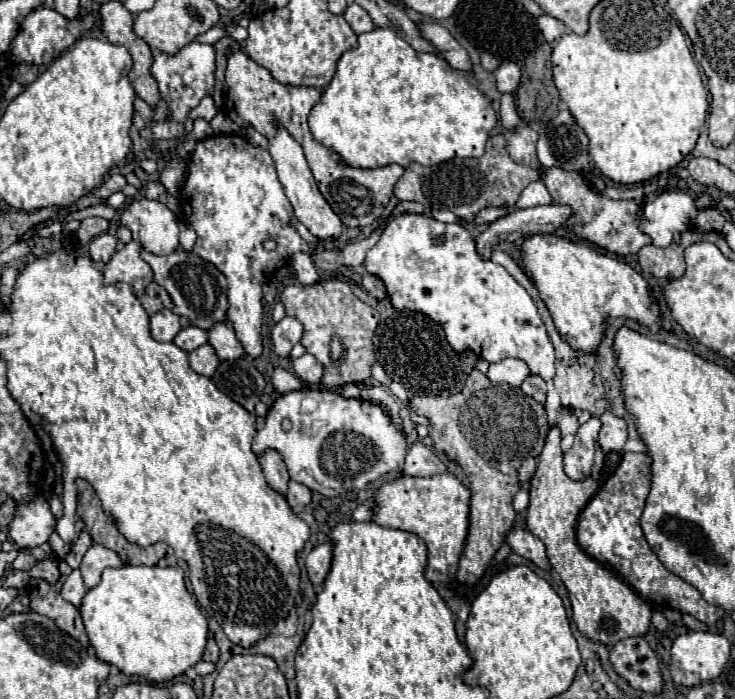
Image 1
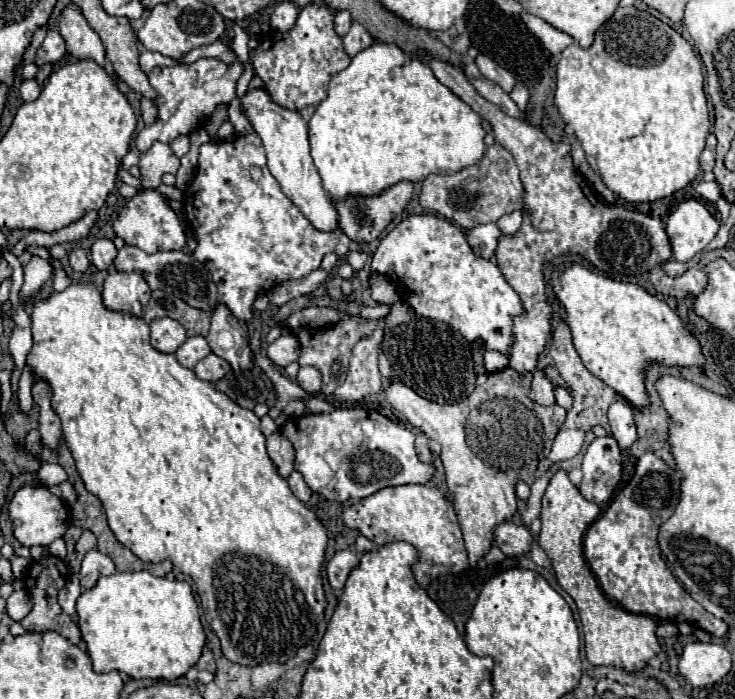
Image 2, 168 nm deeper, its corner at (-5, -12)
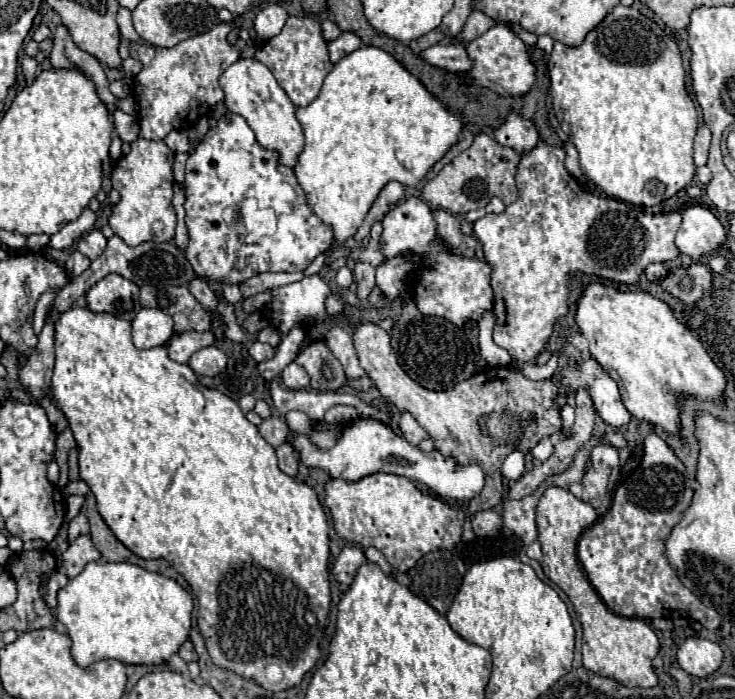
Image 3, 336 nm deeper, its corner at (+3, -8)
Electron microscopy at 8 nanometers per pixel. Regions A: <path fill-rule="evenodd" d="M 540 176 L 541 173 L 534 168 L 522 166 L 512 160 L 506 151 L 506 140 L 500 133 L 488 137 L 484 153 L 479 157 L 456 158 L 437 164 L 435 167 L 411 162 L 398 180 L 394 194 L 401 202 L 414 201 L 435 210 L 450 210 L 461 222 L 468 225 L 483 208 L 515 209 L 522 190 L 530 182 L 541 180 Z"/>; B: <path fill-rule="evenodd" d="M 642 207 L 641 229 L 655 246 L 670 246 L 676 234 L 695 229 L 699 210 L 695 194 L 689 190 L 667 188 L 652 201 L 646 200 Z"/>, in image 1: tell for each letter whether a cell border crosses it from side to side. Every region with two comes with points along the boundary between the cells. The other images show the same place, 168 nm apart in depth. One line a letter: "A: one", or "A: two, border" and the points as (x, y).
A: one
B: one

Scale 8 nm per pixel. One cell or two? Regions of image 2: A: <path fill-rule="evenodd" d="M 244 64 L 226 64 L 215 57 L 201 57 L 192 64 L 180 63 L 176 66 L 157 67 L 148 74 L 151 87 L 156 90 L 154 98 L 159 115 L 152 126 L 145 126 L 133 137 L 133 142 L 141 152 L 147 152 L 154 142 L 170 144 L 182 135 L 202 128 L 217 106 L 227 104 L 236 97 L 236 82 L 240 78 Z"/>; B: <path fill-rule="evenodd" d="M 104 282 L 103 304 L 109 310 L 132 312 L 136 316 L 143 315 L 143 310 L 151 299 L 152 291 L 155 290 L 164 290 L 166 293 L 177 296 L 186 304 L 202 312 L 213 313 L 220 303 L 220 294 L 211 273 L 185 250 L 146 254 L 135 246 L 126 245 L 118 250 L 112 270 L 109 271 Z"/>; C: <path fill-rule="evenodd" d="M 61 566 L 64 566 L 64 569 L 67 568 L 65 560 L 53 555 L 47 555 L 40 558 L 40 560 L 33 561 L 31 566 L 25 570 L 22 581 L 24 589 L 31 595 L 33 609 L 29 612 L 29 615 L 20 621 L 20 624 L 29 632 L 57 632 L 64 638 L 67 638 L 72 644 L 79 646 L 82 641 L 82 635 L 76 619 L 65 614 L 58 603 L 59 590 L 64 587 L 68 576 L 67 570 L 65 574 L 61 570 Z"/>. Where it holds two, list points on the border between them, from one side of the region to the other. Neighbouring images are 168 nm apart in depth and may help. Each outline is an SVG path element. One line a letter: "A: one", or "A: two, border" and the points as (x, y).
A: one
B: two, border (112, 270), (125, 272), (140, 270), (151, 291)
C: one

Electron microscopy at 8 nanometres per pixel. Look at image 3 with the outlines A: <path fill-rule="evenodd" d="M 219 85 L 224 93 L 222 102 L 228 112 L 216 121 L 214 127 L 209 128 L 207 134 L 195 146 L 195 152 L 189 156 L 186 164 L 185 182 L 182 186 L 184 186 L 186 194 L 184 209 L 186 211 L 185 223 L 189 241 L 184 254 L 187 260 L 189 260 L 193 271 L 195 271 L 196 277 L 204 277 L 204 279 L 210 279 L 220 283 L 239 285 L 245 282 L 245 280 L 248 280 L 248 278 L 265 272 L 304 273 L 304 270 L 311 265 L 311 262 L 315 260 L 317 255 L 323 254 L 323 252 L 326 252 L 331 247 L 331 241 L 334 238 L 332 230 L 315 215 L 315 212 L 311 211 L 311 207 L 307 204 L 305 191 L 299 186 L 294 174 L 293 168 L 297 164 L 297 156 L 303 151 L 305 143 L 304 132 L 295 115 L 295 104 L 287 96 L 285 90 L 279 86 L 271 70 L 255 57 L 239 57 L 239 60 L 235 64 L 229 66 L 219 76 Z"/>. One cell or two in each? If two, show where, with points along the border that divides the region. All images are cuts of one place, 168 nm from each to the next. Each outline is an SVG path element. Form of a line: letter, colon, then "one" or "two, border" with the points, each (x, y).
A: two, border (228, 111), (238, 113), (255, 138), (264, 147), (273, 149), (281, 163), (292, 168)

